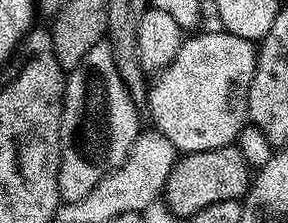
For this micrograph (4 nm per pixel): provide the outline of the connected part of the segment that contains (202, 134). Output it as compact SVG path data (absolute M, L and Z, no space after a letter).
M217 31L217 33L200 33L197 32L195 35L197 37L192 37L189 39L184 39L181 40L180 43L180 50L178 51L178 55L174 55L174 59L172 62L164 69L160 70L159 73L155 74L154 80L151 82L150 88L148 90L148 99L147 99L147 104L146 104L146 109L147 111L149 110L152 112L152 121L154 124L154 129L155 132L161 133L162 135L166 135L166 139L170 139L170 143L174 143L174 147L181 153L181 154L186 154L186 153L197 153L198 151L210 151L211 149L217 149L218 147L226 147L227 145L233 144L239 138L240 132L244 130L245 124L248 121L248 92L250 91L250 83L254 79L254 71L256 70L256 55L258 52L257 46L253 44L251 41L247 41L246 39L242 39L238 35L234 35L233 33L225 33L223 31Z

